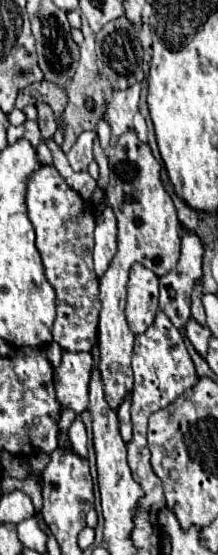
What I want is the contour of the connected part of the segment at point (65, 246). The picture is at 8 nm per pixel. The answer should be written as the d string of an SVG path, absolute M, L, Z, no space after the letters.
M42 166L28 182L28 218L36 230L36 248L42 258L46 280L56 292L54 340L68 352L90 352L98 340L98 276L92 268L94 206L72 190L54 166Z

